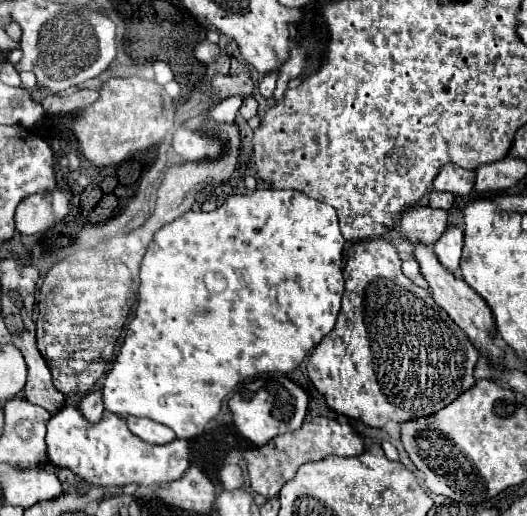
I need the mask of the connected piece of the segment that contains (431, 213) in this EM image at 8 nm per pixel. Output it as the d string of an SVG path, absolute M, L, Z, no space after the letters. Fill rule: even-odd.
M409 207L403 211L401 219L401 235L407 241L425 241L425 245L433 245L437 237L445 231L447 211L427 207Z

